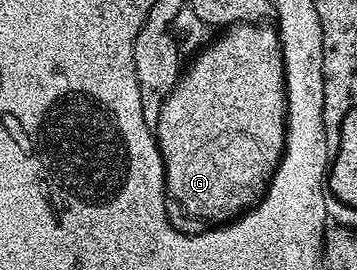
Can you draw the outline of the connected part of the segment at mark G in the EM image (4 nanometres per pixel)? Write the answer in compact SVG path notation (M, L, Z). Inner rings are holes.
M240 22L234 26L224 27L221 34L212 39L204 48L196 51L193 63L184 67L183 73L177 79L173 91L165 97L156 111L155 137L157 146L161 149L161 159L165 165L165 188L170 199L173 198L189 214L197 218L214 218L217 224L233 221L240 218L247 210L253 209L269 189L270 175L265 174L265 158L270 164L281 161L281 155L285 152L285 65L283 64L283 52L281 51L280 33L272 25L259 22Z

